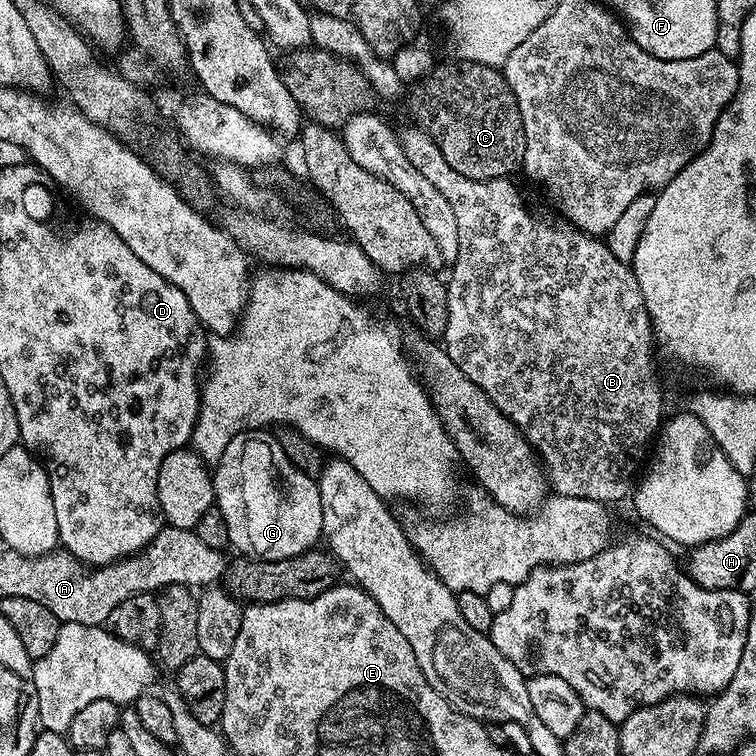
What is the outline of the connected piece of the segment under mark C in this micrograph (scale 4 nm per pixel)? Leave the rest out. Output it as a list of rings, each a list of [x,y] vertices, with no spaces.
[[[469,60],[455,63],[437,63],[425,80],[411,85],[406,96],[408,112],[412,115],[411,123],[421,128],[438,146],[438,150],[442,150],[446,162],[450,162],[458,174],[466,174],[466,178],[502,180],[511,177],[511,172],[519,173],[526,154],[526,130],[522,126],[518,98],[514,98],[514,90],[510,90],[503,71]]]

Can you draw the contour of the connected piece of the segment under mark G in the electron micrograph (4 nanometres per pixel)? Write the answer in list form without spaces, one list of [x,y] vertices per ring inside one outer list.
[[[249,430],[240,432],[230,442],[230,446],[226,446],[226,450],[222,450],[222,458],[214,465],[214,475],[212,485],[216,491],[215,507],[219,508],[222,518],[226,518],[226,530],[228,531],[228,543],[234,549],[237,548],[239,555],[244,558],[254,560],[285,560],[286,558],[294,558],[300,556],[304,552],[311,552],[317,547],[316,543],[321,543],[324,535],[324,527],[322,526],[322,498],[320,497],[320,485],[315,479],[306,474],[302,474],[302,470],[298,470],[290,462],[290,458],[286,458],[286,454],[282,454],[282,446],[278,446],[275,435],[268,430]]]

